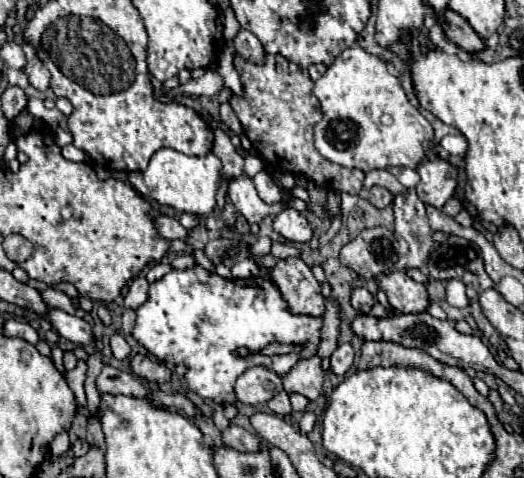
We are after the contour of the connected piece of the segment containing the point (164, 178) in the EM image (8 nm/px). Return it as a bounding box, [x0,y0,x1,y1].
[143,147,221,217]

